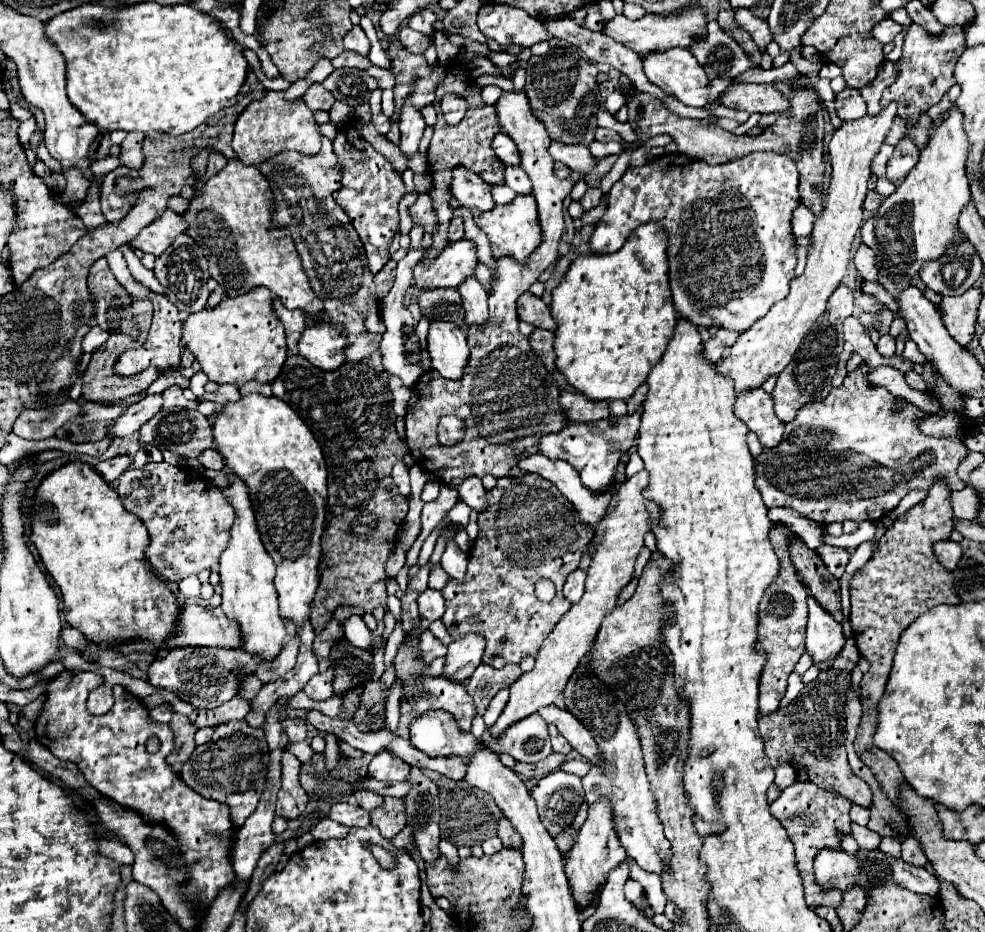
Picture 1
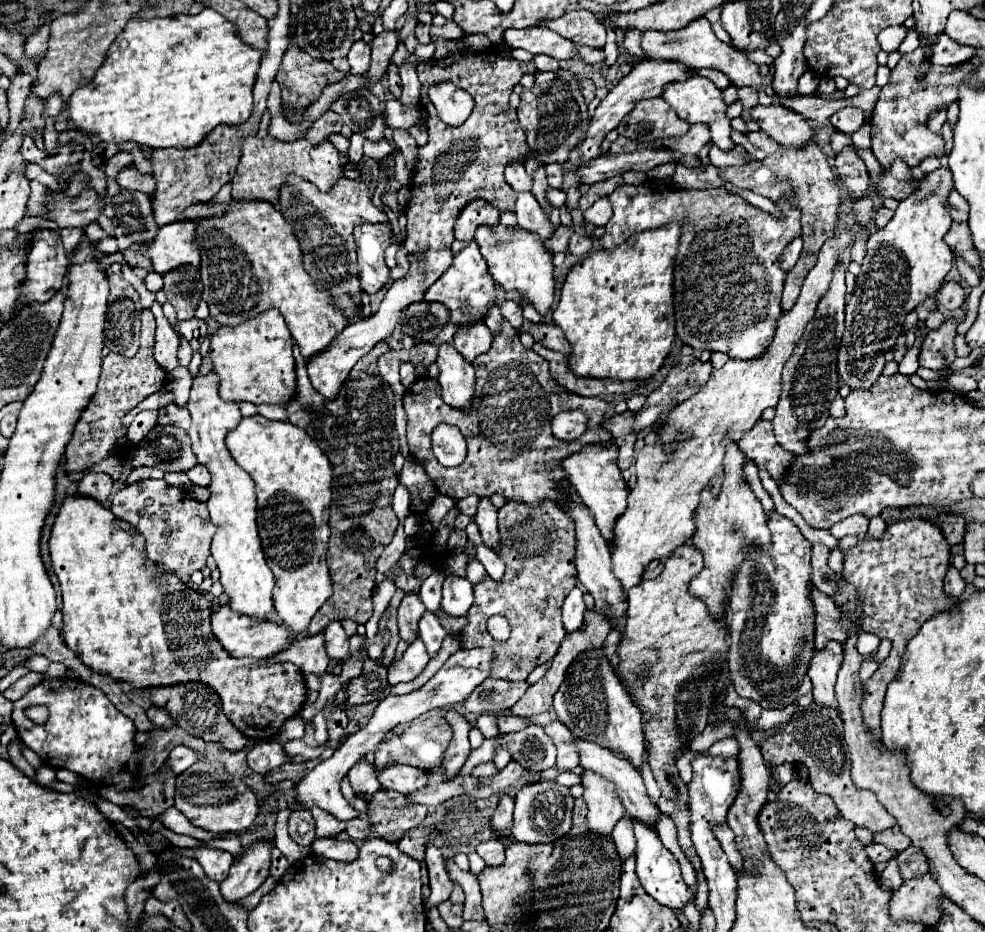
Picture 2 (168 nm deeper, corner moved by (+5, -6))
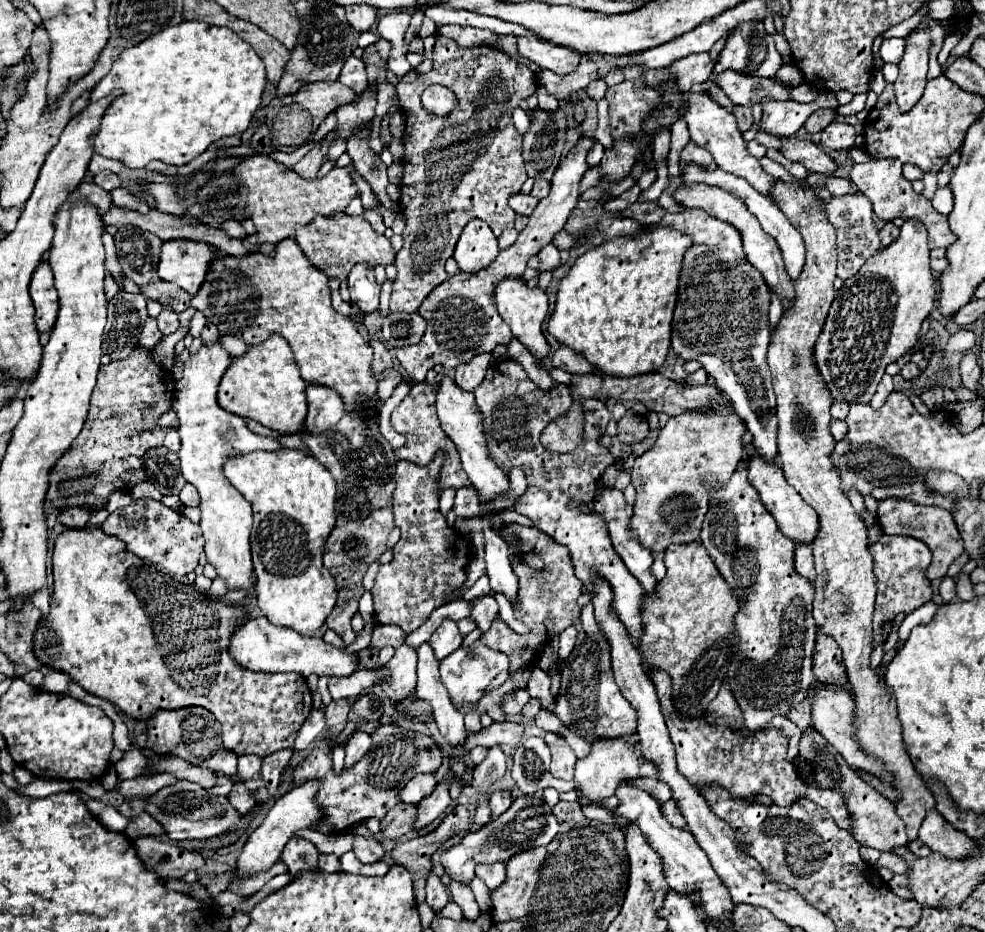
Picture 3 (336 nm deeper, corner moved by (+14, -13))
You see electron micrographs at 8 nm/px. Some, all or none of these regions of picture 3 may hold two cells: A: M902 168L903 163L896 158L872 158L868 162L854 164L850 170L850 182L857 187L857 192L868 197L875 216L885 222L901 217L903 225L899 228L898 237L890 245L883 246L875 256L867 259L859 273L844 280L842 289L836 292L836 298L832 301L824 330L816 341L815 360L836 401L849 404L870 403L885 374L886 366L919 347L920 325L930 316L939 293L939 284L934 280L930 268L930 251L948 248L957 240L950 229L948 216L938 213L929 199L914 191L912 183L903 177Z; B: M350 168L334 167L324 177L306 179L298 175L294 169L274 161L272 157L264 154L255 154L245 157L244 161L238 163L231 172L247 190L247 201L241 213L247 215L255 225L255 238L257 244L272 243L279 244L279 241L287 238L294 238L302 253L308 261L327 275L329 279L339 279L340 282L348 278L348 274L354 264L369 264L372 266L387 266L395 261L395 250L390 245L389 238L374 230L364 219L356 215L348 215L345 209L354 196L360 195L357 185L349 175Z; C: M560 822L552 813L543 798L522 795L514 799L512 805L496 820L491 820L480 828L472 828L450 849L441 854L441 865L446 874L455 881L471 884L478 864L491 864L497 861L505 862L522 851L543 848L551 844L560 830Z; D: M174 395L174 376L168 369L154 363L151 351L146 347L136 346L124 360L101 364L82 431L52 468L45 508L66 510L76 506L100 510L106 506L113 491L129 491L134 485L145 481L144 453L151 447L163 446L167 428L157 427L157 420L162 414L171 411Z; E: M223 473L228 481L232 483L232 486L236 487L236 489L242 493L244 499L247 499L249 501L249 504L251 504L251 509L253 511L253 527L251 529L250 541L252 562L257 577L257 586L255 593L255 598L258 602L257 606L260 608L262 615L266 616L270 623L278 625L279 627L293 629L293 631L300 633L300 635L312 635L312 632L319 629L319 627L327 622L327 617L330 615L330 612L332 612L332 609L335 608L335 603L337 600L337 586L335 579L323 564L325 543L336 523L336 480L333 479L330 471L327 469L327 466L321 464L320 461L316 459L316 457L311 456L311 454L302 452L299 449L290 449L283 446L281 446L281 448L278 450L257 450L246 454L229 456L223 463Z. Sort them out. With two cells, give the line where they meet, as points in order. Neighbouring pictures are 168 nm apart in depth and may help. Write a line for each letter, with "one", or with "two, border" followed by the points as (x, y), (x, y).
A: two, border (903, 220), (905, 218), (915, 218), (921, 222), (926, 229), (927, 244), (930, 250)
B: two, border (344, 212), (317, 215), (309, 223), (299, 226), (293, 237)
C: one
D: one
E: one

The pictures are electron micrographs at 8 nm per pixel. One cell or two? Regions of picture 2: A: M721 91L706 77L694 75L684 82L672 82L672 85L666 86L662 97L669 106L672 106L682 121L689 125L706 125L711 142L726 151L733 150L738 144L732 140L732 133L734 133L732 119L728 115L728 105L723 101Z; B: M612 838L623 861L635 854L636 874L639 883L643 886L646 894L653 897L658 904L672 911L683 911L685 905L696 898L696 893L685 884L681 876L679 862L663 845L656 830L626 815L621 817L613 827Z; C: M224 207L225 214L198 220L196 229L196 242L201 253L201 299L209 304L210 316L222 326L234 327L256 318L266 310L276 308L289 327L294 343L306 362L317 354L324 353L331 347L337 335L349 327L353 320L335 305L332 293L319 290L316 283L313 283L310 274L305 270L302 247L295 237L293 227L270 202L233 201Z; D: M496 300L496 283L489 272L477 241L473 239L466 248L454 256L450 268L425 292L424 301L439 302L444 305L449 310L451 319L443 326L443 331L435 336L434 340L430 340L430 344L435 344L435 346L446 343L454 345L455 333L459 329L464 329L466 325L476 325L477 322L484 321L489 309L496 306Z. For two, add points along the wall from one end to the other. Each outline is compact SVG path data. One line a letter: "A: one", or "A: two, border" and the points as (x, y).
A: one
B: two, border (632, 819), (636, 843), (634, 853)
C: one
D: one

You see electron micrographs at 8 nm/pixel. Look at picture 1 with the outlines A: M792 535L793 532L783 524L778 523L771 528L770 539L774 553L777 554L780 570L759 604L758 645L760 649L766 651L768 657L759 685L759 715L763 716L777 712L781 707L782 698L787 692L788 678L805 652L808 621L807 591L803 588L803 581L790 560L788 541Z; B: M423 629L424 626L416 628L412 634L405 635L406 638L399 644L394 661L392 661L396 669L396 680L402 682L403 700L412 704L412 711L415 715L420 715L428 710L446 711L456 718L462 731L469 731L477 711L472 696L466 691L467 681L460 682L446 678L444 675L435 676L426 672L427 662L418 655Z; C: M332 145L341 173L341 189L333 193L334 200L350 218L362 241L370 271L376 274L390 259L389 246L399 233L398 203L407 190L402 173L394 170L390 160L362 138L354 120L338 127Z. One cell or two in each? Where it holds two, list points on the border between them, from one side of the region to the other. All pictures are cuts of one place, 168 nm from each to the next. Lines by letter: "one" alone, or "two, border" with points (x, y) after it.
A: one
B: one
C: one

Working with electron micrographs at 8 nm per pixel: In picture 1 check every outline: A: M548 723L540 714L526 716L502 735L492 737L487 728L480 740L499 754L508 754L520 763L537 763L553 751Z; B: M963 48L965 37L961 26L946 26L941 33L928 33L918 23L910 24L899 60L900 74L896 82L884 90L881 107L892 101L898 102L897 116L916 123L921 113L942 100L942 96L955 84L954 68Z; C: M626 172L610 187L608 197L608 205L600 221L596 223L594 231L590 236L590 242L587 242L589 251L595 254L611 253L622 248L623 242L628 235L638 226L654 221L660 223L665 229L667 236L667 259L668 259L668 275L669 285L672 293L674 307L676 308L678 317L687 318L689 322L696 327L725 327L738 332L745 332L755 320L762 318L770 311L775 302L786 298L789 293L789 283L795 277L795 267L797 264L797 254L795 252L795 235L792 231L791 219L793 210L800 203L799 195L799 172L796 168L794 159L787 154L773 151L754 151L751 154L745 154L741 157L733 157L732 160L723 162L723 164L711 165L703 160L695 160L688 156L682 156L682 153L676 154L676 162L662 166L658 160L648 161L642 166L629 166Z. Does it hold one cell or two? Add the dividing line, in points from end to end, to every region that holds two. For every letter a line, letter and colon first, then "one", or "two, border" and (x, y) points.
A: one
B: one
C: one

